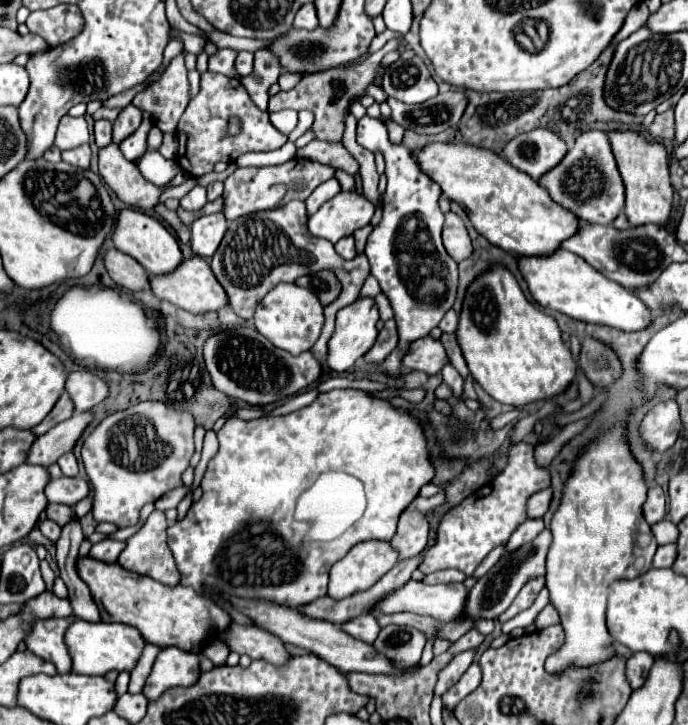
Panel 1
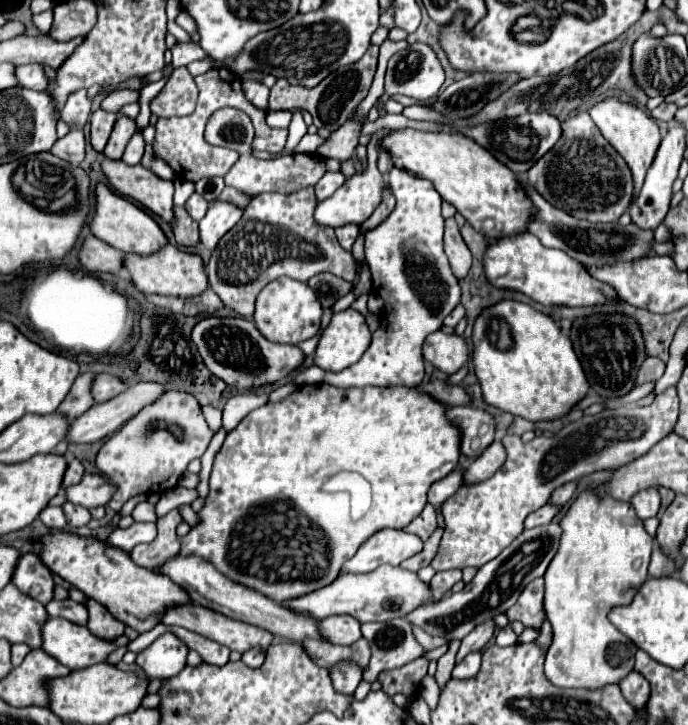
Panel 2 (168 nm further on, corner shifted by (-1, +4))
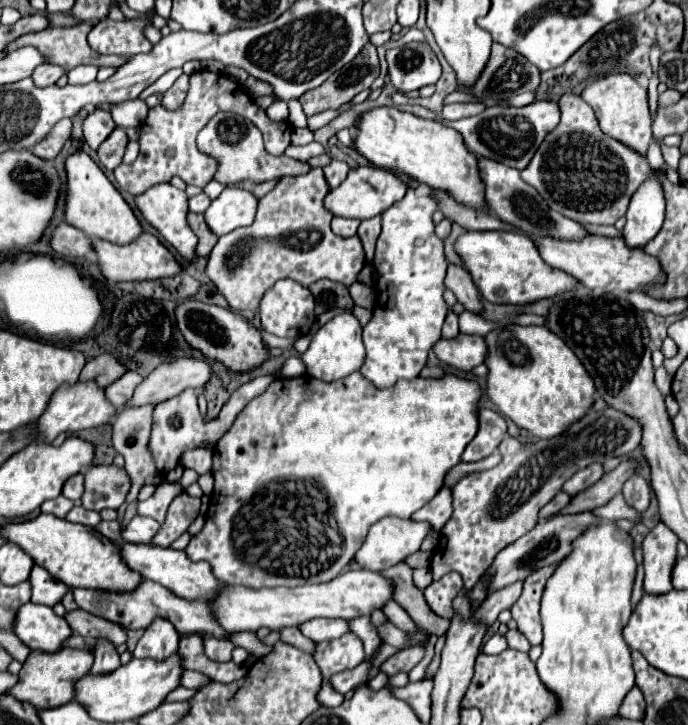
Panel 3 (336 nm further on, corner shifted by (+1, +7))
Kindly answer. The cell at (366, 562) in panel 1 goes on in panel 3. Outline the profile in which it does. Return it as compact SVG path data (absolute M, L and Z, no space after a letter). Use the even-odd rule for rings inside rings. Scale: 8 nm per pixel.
M382 518L370 528L354 560L366 570L384 572L386 568L402 562L406 556L420 550L428 528L430 526L424 522Z

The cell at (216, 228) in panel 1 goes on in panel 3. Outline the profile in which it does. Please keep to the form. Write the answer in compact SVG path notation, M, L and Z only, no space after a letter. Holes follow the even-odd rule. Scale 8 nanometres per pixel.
M226 186L224 192L212 200L204 212L206 224L214 236L222 236L238 226L248 226L254 220L258 200L240 188Z

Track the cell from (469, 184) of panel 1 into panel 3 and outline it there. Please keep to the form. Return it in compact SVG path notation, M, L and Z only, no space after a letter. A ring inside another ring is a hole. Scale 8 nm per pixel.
M374 108L360 118L354 148L374 166L382 166L424 182L432 190L450 194L458 204L468 204L468 208L488 210L484 198L486 186L480 178L478 156L468 150L464 138L460 138L460 132L452 128L446 128L434 120L418 118L410 112L400 112L396 108Z

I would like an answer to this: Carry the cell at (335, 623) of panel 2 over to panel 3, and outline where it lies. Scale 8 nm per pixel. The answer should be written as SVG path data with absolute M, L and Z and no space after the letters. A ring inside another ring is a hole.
M316 618L316 620L308 620L308 624L302 624L300 630L304 632L304 636L308 636L314 642L326 642L348 634L350 624L348 620L342 618Z

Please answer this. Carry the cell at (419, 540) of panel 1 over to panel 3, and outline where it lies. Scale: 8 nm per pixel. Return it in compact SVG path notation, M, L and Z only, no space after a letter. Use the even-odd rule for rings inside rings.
M442 488L424 508L420 508L412 516L412 520L428 522L437 532L440 532L446 520L450 518L450 514L452 514L452 494L450 494L450 488Z

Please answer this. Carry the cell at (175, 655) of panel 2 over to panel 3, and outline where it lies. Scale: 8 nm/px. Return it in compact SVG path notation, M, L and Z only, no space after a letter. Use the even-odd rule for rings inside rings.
M154 620L152 626L146 628L144 636L138 640L134 658L152 658L152 660L166 660L178 652L180 644L180 634L168 620Z

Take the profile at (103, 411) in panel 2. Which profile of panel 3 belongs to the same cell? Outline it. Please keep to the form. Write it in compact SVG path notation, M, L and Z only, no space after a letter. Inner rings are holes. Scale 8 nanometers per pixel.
M176 358L158 366L150 376L146 376L134 390L134 396L118 408L118 412L138 408L144 404L158 404L174 398L186 388L200 388L208 382L210 362L196 358Z

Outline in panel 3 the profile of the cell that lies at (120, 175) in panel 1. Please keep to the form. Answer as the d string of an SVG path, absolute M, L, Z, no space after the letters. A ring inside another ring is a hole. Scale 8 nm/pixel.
M162 182L134 196L134 202L166 242L170 242L184 258L194 258L196 234L186 224L188 198L182 190Z

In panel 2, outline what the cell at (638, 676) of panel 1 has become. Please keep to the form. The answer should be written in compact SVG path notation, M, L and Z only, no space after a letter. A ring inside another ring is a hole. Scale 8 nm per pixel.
M632 671L628 677L624 677L620 681L620 691L626 697L626 701L632 703L634 709L642 709L646 705L646 701L648 701L650 685L646 683L646 679L640 673Z

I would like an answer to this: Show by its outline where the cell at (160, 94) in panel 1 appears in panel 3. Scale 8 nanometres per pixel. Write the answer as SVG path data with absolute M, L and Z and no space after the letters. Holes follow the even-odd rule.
M182 74L174 84L172 88L162 96L162 104L166 110L178 110L184 100L186 100L186 94L188 94L188 74Z

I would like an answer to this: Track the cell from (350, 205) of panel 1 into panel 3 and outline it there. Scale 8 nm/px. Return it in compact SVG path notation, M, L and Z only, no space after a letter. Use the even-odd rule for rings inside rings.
M364 166L364 168L352 168L346 176L346 180L330 190L324 198L324 208L328 212L332 212L334 216L342 216L342 218L356 218L356 220L368 220L374 218L378 214L382 214L386 208L390 208L396 200L404 198L408 190L408 184L404 180L400 180L394 172L384 170L384 168L376 168L376 166Z

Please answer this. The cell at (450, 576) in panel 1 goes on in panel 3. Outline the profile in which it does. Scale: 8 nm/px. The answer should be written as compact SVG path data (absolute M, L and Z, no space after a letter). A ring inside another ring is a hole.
M448 572L440 580L434 580L426 590L424 596L430 604L430 608L442 616L442 618L452 618L452 598L462 590L462 576L458 572Z

